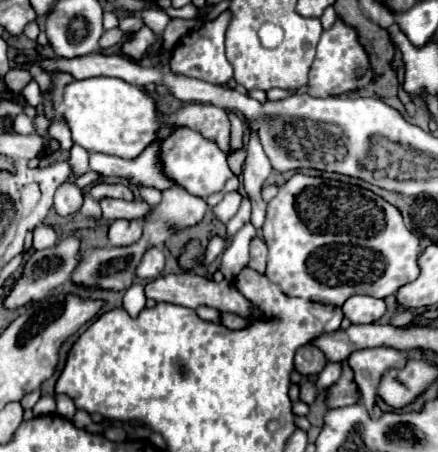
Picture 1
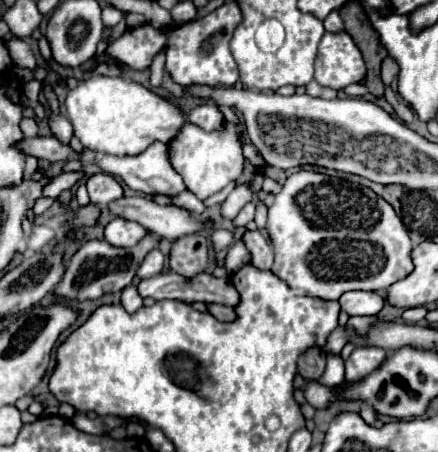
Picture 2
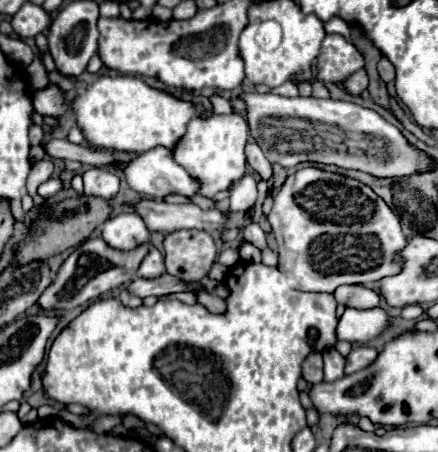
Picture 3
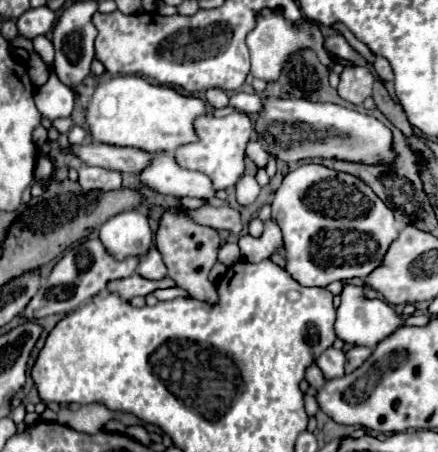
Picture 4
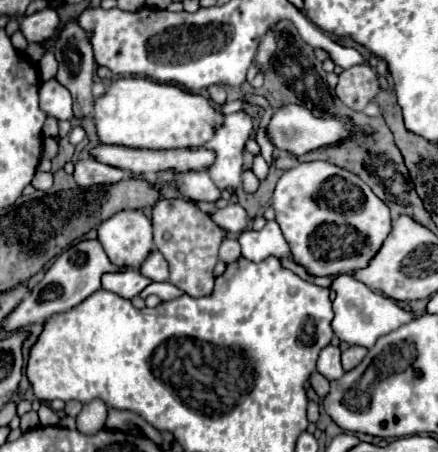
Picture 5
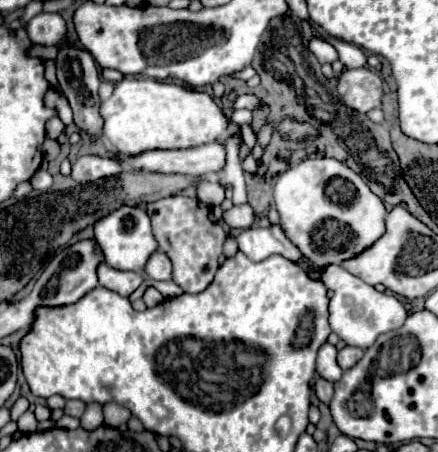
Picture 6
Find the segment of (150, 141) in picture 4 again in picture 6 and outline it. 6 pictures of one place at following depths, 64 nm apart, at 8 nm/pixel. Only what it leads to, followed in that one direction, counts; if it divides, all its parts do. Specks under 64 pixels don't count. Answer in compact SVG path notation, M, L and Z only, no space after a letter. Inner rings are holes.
M122 78L116 82L112 96L100 104L100 116L104 118L102 136L124 156L216 142L228 126L228 118L216 106L212 96L150 78Z

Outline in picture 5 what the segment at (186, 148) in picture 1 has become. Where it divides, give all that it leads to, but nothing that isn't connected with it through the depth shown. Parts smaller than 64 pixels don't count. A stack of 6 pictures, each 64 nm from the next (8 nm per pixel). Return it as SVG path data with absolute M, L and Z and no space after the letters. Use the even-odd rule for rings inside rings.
M234 112L230 116L224 116L220 120L220 124L216 126L216 132L212 136L212 140L208 140L206 144L202 144L202 148L212 150L216 154L212 166L208 166L206 170L210 172L214 184L218 184L220 188L232 188L236 190L242 184L242 152L244 152L244 144L252 134L252 120L246 112Z

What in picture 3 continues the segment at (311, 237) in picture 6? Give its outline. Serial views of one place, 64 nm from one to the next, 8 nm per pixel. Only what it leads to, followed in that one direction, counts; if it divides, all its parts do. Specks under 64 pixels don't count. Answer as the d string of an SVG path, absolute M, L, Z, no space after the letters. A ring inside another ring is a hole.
M306 166L290 174L280 192L274 196L268 222L278 242L278 270L294 284L296 290L302 292L334 294L342 284L376 284L384 276L396 276L396 272L404 266L400 252L408 240L402 232L400 218L388 208L388 204L384 204L384 200L380 200L380 196L372 192L372 188L340 174L324 172L314 166Z

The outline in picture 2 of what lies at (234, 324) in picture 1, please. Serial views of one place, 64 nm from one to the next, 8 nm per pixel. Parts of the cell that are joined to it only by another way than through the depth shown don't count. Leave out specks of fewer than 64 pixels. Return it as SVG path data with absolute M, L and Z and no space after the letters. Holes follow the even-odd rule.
M208 304L208 310L210 310L210 314L212 314L216 320L220 320L220 322L232 322L232 320L236 320L236 312L234 312L232 308L228 308L228 306Z

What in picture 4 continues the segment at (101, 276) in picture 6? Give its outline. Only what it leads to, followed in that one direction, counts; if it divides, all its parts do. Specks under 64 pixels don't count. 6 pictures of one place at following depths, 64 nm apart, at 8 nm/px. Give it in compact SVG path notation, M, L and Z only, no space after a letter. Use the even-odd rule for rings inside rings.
M138 274L130 276L130 278L124 278L124 280L114 280L108 284L108 290L116 292L120 298L124 300L130 300L134 296L146 296L146 294L152 294L154 290L158 288L174 288L174 280L170 276L164 276L162 280L146 280Z

